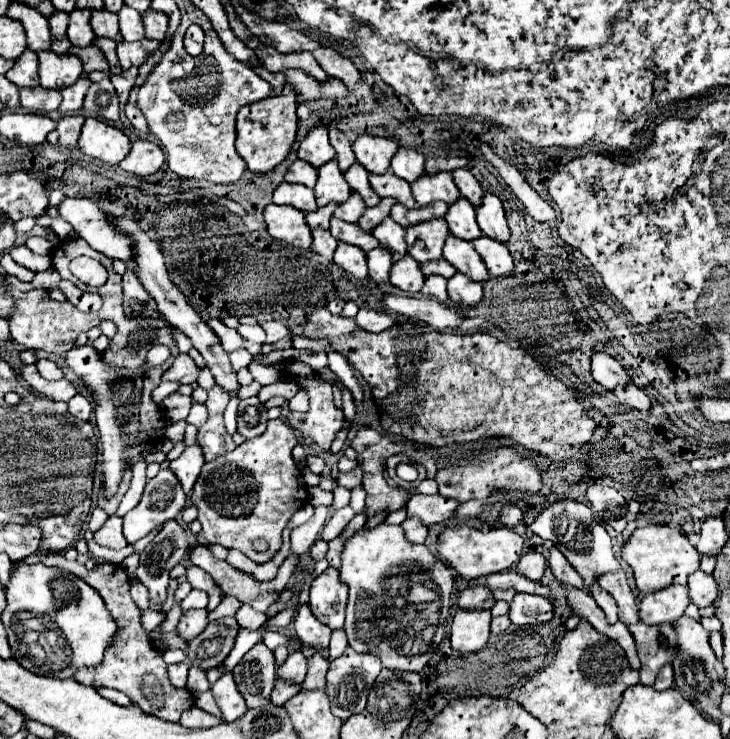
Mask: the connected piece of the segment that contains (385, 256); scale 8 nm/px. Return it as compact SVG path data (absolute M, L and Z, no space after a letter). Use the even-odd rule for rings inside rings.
M384 247L372 249L372 253L366 253L366 263L368 263L368 275L376 283L388 281L388 273L392 267L392 255L388 253L388 249L384 249Z

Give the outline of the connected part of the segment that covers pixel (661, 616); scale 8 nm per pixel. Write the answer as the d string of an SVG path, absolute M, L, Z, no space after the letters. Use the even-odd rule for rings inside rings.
M668 585L668 589L660 589L656 593L648 593L640 603L640 617L648 625L672 623L684 615L690 597L684 585Z

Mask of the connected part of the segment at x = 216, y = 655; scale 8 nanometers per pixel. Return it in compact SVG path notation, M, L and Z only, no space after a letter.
M222 617L206 625L206 629L190 641L188 659L202 669L218 667L234 647L240 625L236 617Z

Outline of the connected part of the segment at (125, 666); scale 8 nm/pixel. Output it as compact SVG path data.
M34 553L26 561L60 567L78 575L82 581L86 581L90 587L94 587L100 593L112 619L120 629L120 637L116 637L116 641L108 645L108 651L104 651L104 661L96 669L78 669L74 673L76 681L90 687L110 687L110 689L124 691L132 699L132 703L138 705L144 713L160 717L164 721L178 721L182 711L194 705L194 695L186 687L178 689L178 687L172 687L172 683L168 681L164 659L160 651L152 645L148 633L140 625L140 609L130 597L130 579L120 565L96 565L94 569L88 571L78 561L66 561L62 553Z

